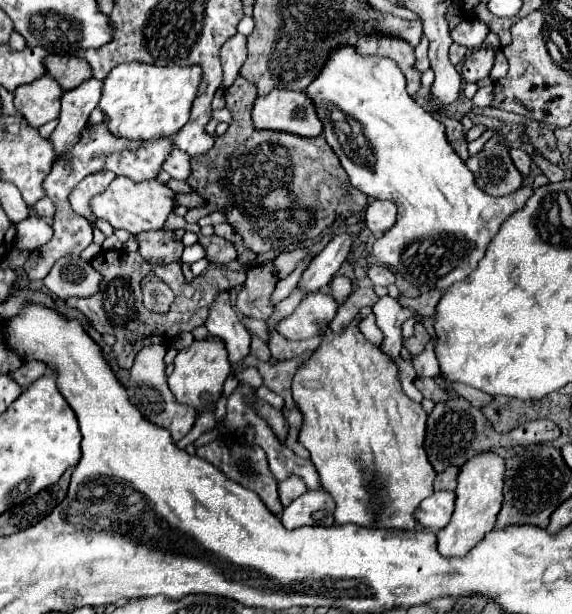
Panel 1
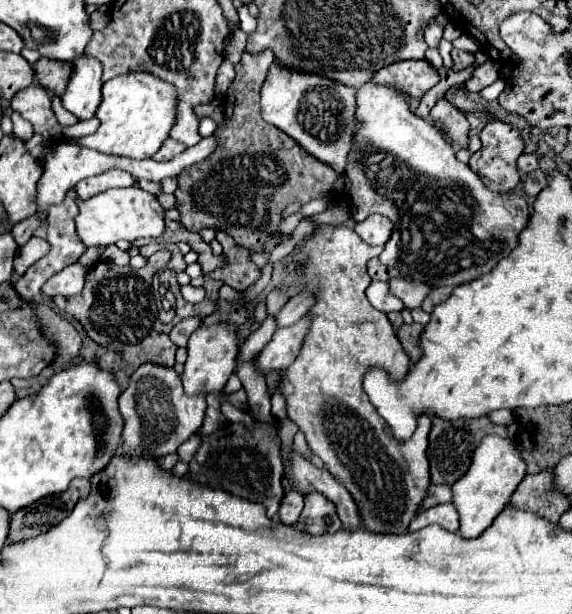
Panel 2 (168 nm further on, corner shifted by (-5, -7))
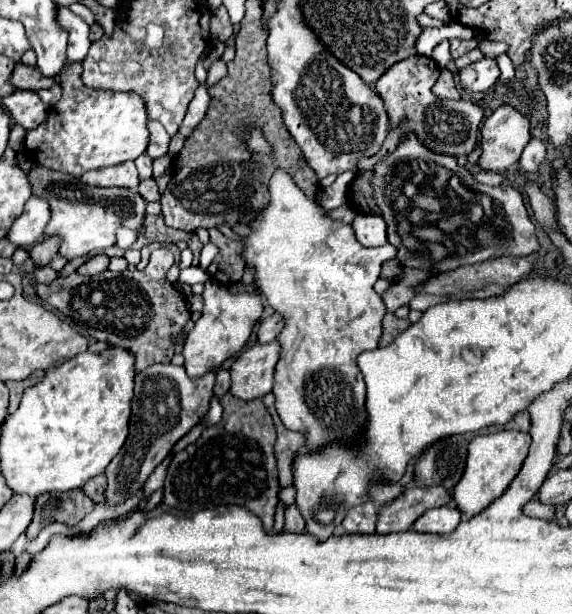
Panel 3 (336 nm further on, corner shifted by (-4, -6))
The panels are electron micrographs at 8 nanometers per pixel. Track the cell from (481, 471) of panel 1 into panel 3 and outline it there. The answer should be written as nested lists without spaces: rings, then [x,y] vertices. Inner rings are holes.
[[[503,430],[503,432],[495,432],[495,434],[477,436],[469,444],[465,474],[453,490],[453,496],[455,496],[453,502],[457,504],[457,508],[467,516],[477,516],[495,498],[499,498],[509,488],[513,478],[519,474],[519,470],[527,458],[529,444],[531,444],[529,432],[517,432],[517,430]]]

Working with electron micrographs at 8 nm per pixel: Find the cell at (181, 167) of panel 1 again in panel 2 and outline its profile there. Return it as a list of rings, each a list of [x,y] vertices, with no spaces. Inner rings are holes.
[[[166,139],[164,145],[160,147],[160,153],[156,153],[152,159],[154,159],[154,161],[170,161],[172,157],[180,155],[184,149],[186,149],[186,147],[180,145],[178,141],[174,141],[174,139]]]

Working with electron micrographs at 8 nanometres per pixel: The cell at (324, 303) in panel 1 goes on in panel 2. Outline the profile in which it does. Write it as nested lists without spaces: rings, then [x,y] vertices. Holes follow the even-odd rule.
[[[306,315],[290,327],[280,327],[274,333],[272,341],[262,349],[260,359],[256,363],[258,369],[262,373],[266,373],[270,369],[276,369],[276,371],[288,369],[288,365],[292,365],[292,361],[300,355],[300,349],[304,345],[304,337],[310,329],[310,321],[312,321],[312,317]]]

